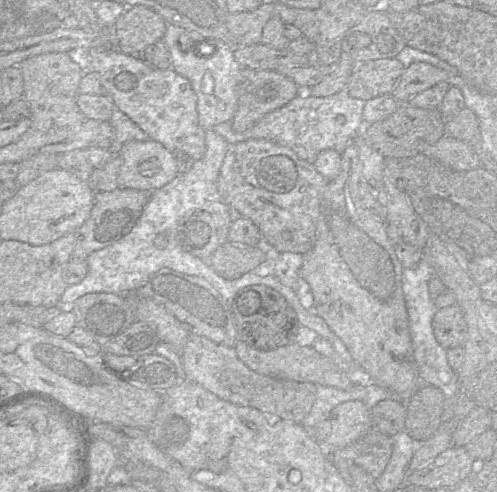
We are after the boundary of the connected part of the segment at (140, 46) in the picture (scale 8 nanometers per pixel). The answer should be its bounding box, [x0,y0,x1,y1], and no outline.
[113,6,167,57]

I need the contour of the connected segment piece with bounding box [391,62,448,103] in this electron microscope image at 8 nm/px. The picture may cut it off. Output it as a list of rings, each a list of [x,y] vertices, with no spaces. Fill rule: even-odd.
[[[416,62],[404,69],[391,94],[399,103],[408,103],[415,95],[447,80],[447,72],[427,63]]]

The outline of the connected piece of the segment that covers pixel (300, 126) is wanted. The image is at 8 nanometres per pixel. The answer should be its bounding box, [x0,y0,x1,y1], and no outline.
[213,89,366,164]

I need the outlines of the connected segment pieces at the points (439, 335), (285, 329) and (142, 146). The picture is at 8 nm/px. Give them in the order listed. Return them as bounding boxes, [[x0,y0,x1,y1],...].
[[432,305,467,350],[232,285,301,351],[118,140,179,192]]

